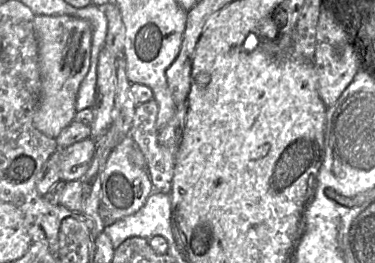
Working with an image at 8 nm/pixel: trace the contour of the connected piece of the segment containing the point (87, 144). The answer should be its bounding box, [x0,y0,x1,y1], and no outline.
[59,138,95,180]

